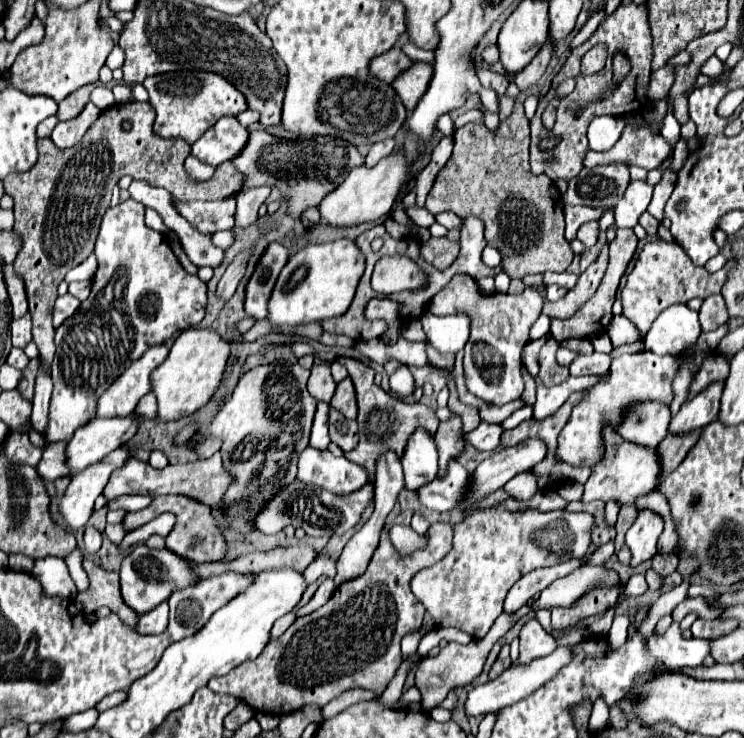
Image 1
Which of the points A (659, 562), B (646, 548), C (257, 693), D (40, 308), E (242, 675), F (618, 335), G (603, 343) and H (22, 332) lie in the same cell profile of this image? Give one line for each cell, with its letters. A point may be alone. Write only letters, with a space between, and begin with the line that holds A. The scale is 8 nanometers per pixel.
A
B
C E
D
F
G
H

